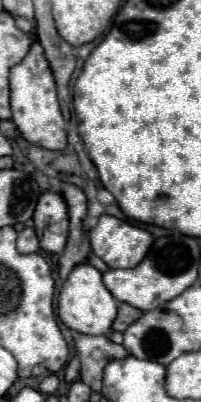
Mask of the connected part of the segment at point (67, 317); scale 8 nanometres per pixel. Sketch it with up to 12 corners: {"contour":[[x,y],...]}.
{"contour":[[83,263],[67,277],[57,315],[83,335],[107,335],[117,301]]}

